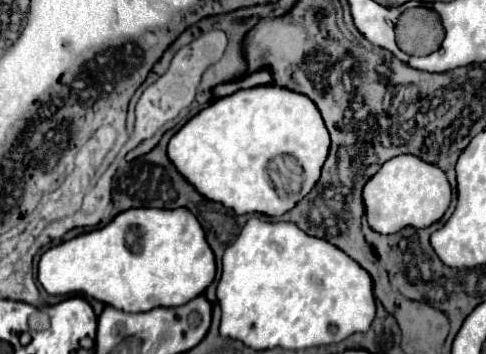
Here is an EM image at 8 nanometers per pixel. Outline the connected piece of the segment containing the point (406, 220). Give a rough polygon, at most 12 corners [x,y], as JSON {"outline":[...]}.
{"outline":[[389,159],[365,183],[375,233],[425,229],[451,187],[437,165]]}

